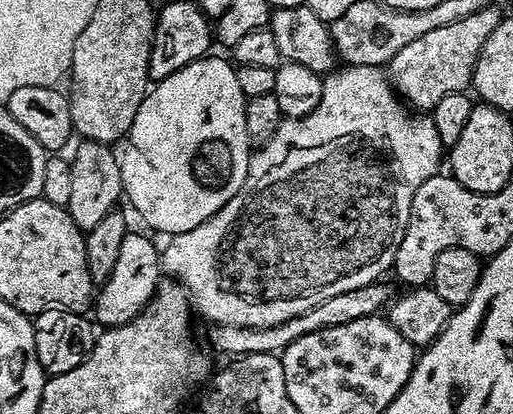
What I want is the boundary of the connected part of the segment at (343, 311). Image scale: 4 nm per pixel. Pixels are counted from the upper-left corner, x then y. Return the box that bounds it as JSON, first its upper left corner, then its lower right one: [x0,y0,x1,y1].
[209,279,395,359]

